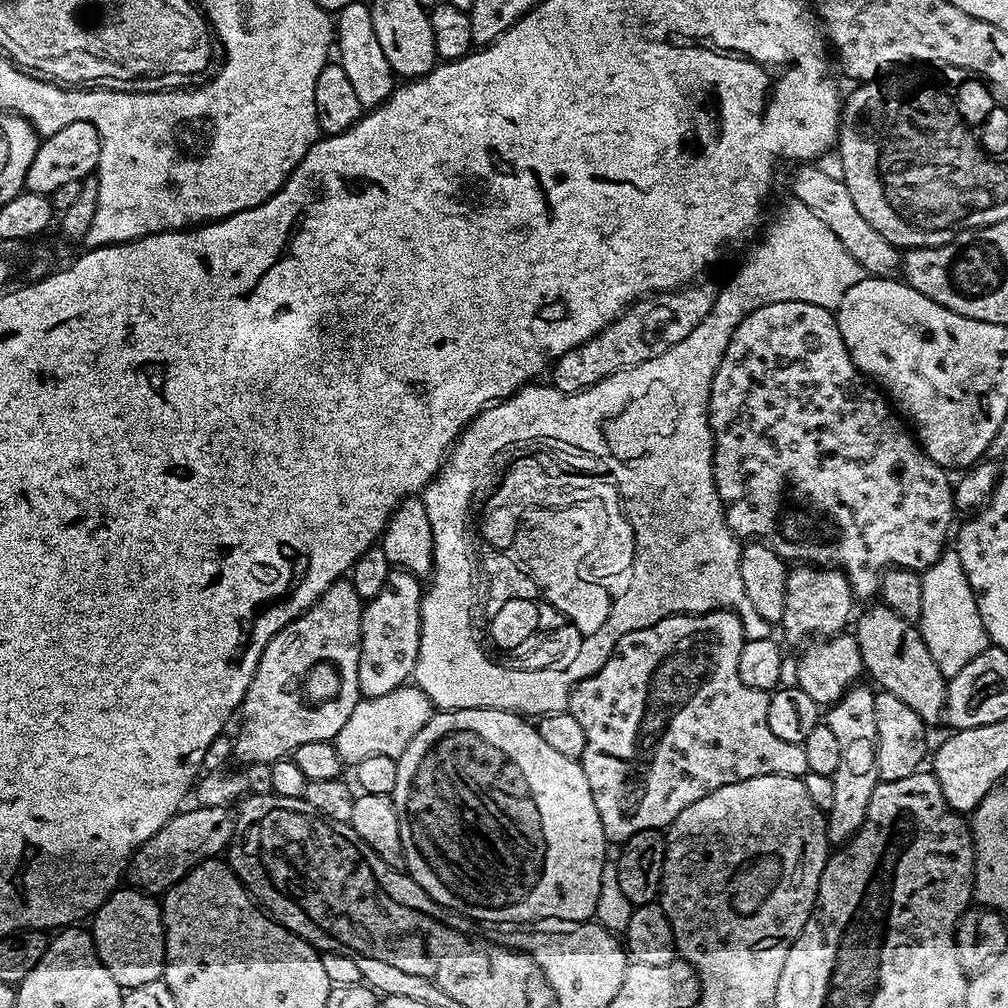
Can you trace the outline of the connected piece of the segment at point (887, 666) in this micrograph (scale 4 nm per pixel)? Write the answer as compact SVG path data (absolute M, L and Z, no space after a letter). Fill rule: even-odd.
M876 602L873 608L866 609L861 614L860 621L858 620L859 616L855 621L857 624L854 635L858 642L858 650L862 650L865 673L869 677L872 675L880 683L879 687L883 691L902 698L902 702L906 702L906 706L910 706L910 710L914 710L914 714L918 714L918 718L922 718L925 724L935 726L936 723L941 723L948 694L948 680L946 673L938 666L938 662L934 662L926 642L920 637L919 627L913 621L899 616L893 608L889 608L883 602Z

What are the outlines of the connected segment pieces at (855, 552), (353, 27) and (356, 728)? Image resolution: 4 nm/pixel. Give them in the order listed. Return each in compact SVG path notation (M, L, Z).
M791 300L767 304L744 317L726 346L726 354L722 354L722 362L714 374L712 389L708 395L708 424L712 428L712 469L716 489L724 504L728 529L738 538L755 538L757 541L767 542L785 562L803 562L840 569L847 574L852 591L857 597L875 597L879 593L880 577L885 568L923 570L938 562L938 558L946 550L947 544L944 543L947 540L949 543L950 533L953 531L954 484L952 480L948 481L949 473L924 453L915 435L909 429L908 432L904 429L905 421L897 415L893 405L871 386L873 387L850 358L835 315L822 306Z
M353 2L350 6L343 8L338 13L338 19L334 24L334 32L338 37L338 48L340 44L338 63L342 66L342 70L346 70L346 75L350 78L350 87L354 90L361 109L371 110L376 108L392 95L394 73L390 62L386 62L386 54L382 54L382 46L378 43L378 34L374 34L374 18L372 17L371 7L367 3Z
M407 684L395 688L390 694L371 696L362 698L354 706L354 711L350 718L346 720L342 730L339 731L335 738L336 752L339 754L341 761L349 766L360 764L368 757L386 756L392 759L399 759L405 752L406 746L417 736L418 730L422 728L434 715L434 705L427 694L414 684Z

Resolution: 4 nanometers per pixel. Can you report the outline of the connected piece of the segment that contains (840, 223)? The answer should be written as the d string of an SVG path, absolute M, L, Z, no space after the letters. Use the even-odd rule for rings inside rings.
M810 162L795 167L797 169L790 178L791 195L814 210L814 214L830 226L835 236L846 246L847 252L859 262L863 271L876 278L890 278L897 275L902 266L899 249L895 248L884 235L878 233L874 226L866 222L866 218L859 213L858 206L854 205L854 198L851 197L843 179L834 178L818 167L820 166Z

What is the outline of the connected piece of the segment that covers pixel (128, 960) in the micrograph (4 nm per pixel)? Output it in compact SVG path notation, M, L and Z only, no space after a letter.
M124 886L113 892L90 920L96 956L124 990L146 986L164 975L164 917L161 905L152 900L149 893Z

